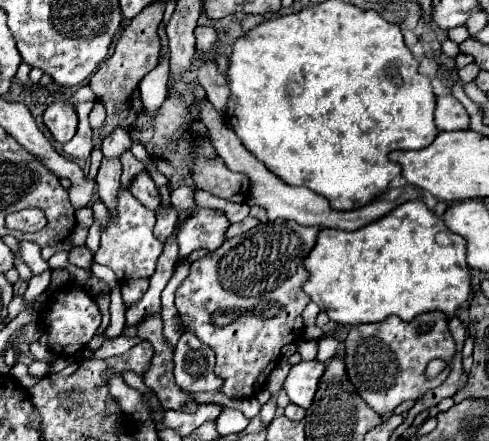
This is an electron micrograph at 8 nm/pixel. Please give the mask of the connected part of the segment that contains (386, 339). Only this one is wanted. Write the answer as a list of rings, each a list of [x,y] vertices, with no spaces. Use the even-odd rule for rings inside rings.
[[[438,310],[420,314],[416,320],[408,324],[404,324],[404,320],[400,320],[398,316],[390,316],[388,320],[376,324],[354,326],[350,328],[348,338],[344,340],[344,346],[346,346],[344,358],[348,378],[358,388],[366,404],[382,416],[392,414],[392,410],[404,400],[418,400],[428,390],[440,386],[450,374],[450,368],[446,366],[436,378],[426,378],[426,366],[430,360],[436,358],[450,362],[456,350],[456,344],[448,330],[448,316],[444,316]],[[430,322],[434,324],[430,332],[426,334],[416,332],[418,324],[430,324]]]

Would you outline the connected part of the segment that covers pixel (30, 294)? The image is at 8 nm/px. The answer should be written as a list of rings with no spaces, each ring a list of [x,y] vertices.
[[[42,272],[42,274],[34,276],[34,278],[28,282],[26,292],[22,294],[24,302],[26,302],[26,304],[34,304],[34,302],[38,300],[38,296],[48,288],[48,284],[50,284],[50,272]]]

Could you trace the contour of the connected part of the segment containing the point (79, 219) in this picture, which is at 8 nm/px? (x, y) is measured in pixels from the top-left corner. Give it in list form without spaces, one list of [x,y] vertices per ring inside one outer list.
[[[84,207],[75,211],[75,218],[77,224],[89,228],[93,223],[93,212],[91,208]]]

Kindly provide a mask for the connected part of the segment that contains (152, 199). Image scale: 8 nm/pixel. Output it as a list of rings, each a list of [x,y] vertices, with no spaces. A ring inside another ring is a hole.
[[[142,172],[140,176],[136,176],[136,180],[130,186],[130,192],[148,208],[148,210],[156,210],[160,206],[160,192],[158,186],[154,184],[154,180],[148,176],[148,172]]]

